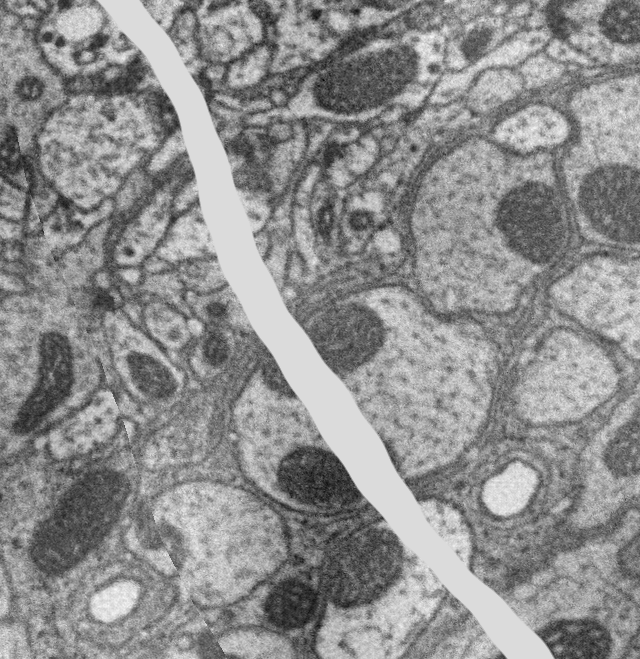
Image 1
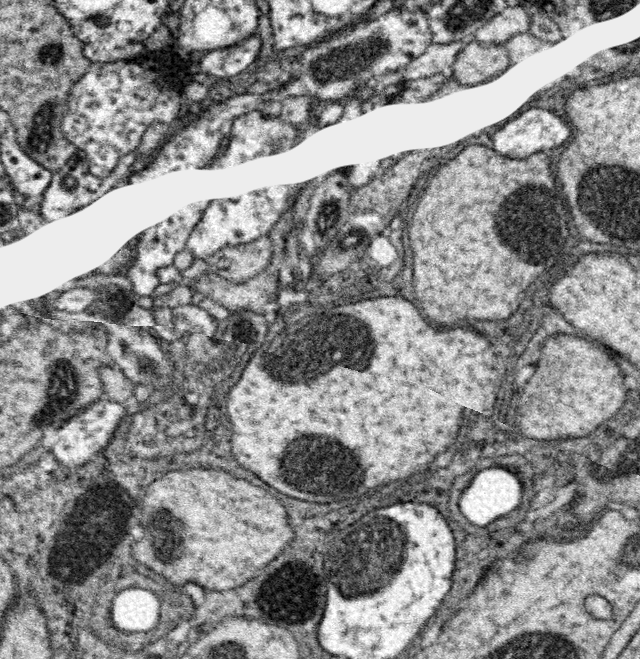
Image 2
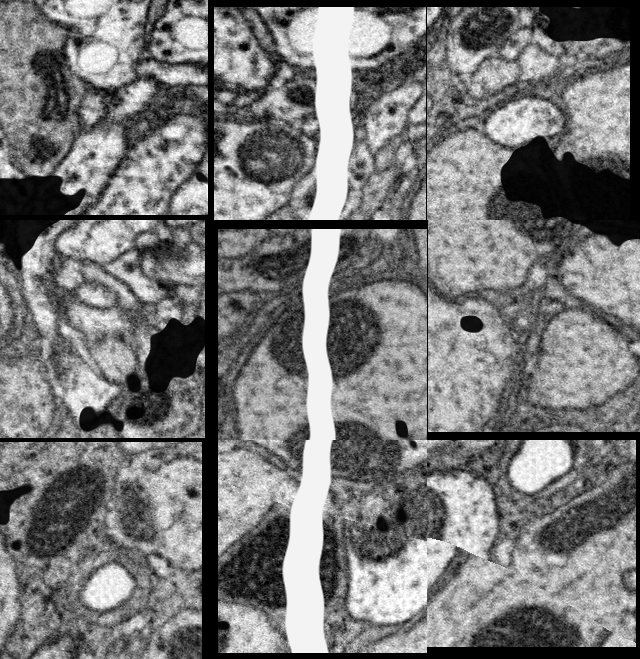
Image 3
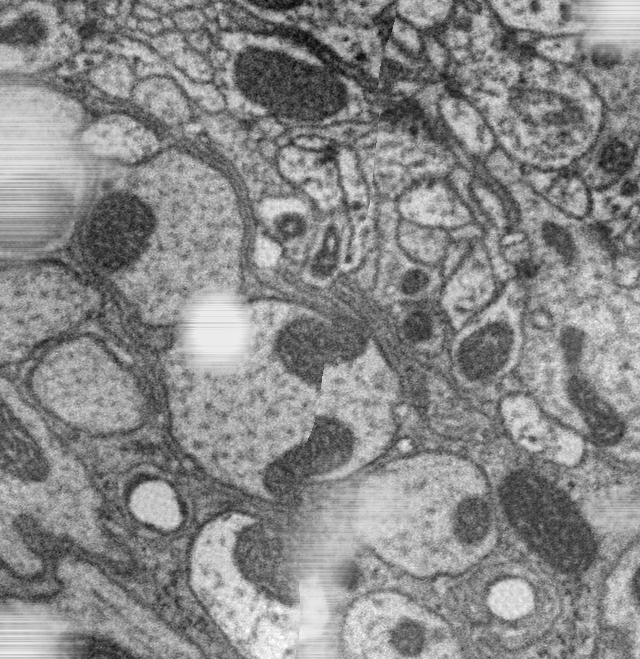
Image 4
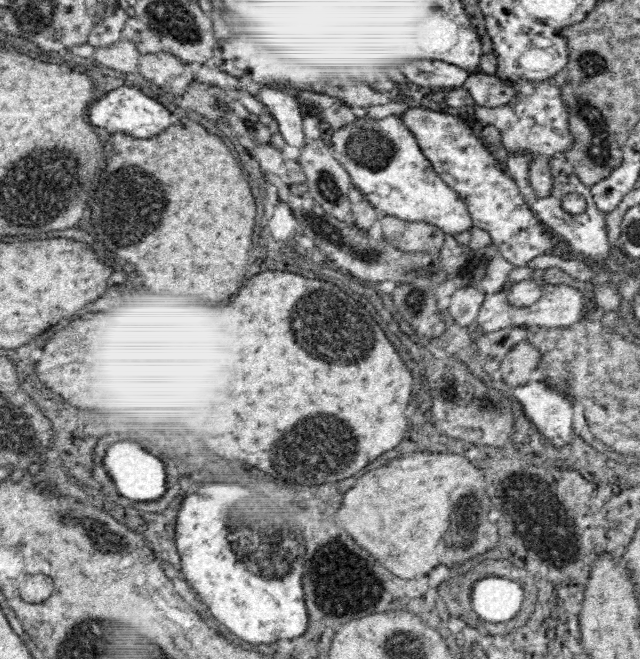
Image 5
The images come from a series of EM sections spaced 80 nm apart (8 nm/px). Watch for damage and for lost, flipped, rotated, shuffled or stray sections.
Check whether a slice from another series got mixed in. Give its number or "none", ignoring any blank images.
none

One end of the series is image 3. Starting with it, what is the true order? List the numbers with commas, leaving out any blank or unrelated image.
3, 5, 2, 1, 4

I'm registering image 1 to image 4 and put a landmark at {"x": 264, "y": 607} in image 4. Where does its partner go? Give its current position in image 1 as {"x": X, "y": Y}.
{"x": 372, "y": 614}

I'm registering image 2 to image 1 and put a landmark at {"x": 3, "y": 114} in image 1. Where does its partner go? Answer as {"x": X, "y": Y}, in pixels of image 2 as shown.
{"x": 29, "y": 106}

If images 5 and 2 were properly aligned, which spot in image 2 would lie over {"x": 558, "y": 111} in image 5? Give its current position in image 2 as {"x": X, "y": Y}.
{"x": 87, "y": 99}

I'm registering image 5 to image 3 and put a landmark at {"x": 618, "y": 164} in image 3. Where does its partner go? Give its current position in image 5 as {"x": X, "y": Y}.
{"x": 39, "y": 151}

